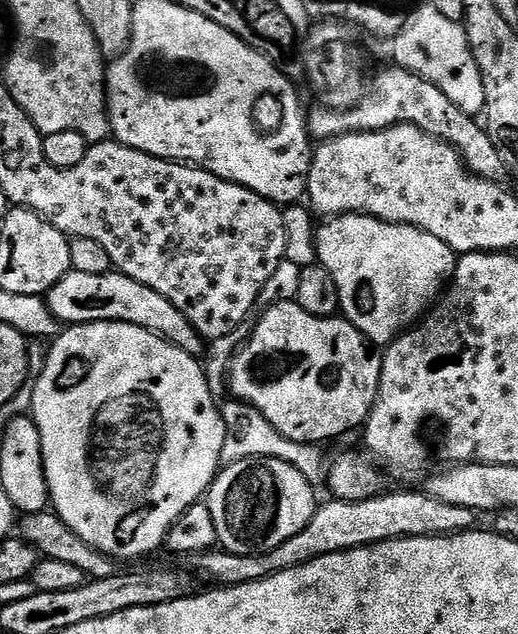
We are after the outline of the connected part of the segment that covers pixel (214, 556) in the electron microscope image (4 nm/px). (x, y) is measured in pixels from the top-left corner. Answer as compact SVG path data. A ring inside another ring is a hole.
M392 493L370 497L367 501L339 501L330 499L327 505L319 504L312 519L292 539L280 543L264 555L241 557L225 551L199 553L193 558L193 572L199 578L207 577L210 583L225 583L227 586L243 585L288 571L297 565L315 561L329 553L343 553L381 541L396 541L400 537L440 537L452 533L464 533L475 528L475 510L449 505L423 493Z

